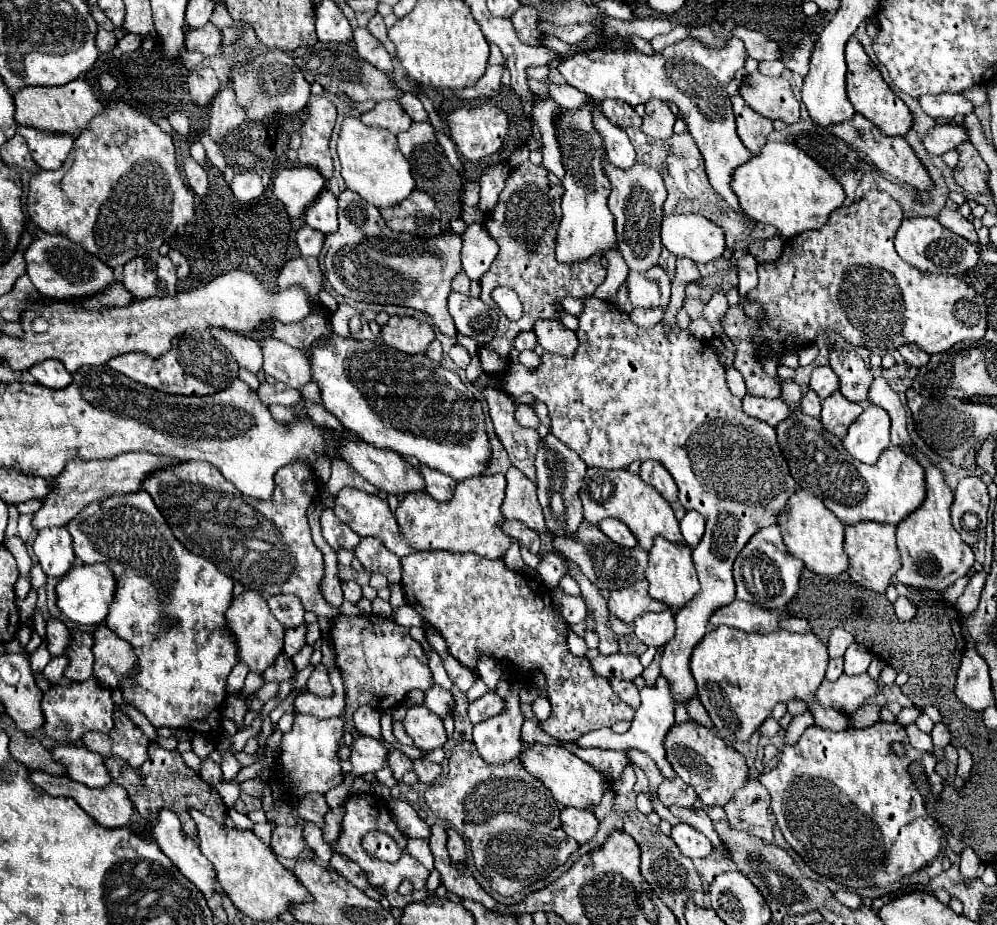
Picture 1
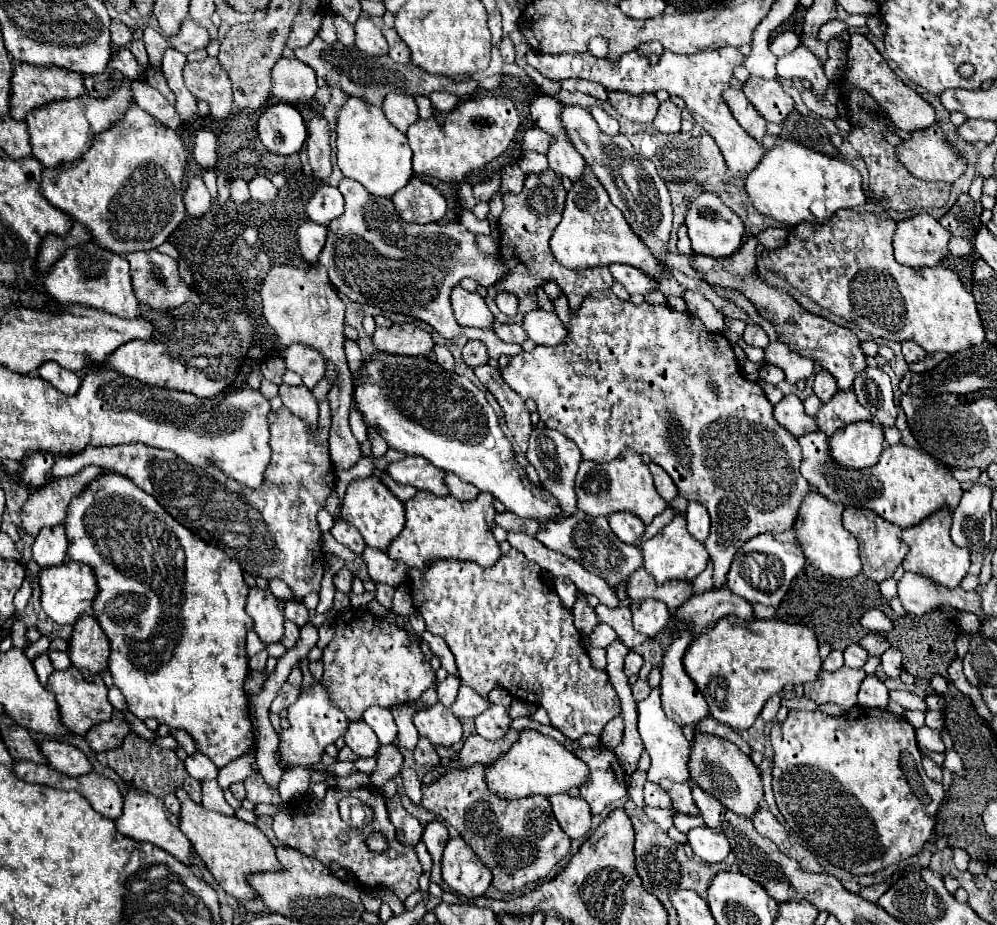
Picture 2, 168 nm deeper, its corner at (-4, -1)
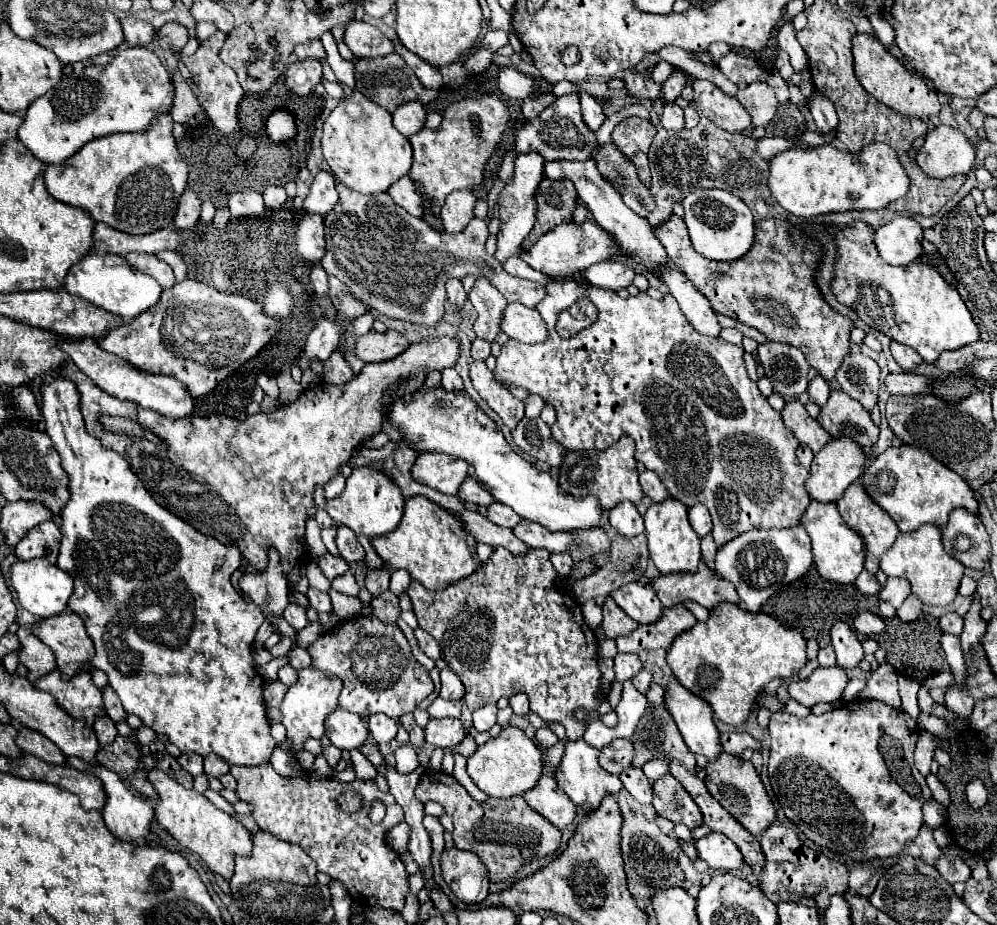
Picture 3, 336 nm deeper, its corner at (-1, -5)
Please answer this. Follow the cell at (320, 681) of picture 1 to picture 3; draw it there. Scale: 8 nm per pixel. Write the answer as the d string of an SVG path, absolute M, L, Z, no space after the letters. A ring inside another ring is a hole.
M295 648L289 652L289 664L295 668L295 670L301 670L301 668L309 668L311 666L311 656L307 650L303 648Z

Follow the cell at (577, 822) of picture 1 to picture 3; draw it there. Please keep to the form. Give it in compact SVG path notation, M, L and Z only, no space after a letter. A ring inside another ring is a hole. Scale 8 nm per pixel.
M543 772L539 784L527 792L525 802L537 810L541 816L545 816L553 826L559 830L565 830L575 822L577 816L577 806L573 800L559 788L551 772Z

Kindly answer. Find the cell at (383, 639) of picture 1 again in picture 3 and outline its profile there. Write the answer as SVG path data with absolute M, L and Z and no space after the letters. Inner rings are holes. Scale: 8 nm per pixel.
M357 616L339 622L319 636L307 652L311 654L315 668L343 680L339 706L347 712L359 714L361 718L383 712L397 720L399 716L413 712L433 692L433 680L427 668L413 658L409 642L397 624Z

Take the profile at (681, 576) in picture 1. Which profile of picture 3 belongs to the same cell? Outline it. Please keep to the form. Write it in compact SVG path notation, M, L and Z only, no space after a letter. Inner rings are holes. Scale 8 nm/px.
M665 500L661 504L651 504L645 512L645 534L649 540L649 554L653 564L661 574L673 572L695 572L701 562L701 548L699 536L691 528L687 520L687 506L677 500Z

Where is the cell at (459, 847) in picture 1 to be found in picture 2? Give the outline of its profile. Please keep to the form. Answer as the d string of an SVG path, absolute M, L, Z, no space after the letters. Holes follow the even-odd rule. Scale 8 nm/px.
M458 836L446 842L442 856L442 880L466 898L484 896L492 882L492 872L486 868L474 850Z

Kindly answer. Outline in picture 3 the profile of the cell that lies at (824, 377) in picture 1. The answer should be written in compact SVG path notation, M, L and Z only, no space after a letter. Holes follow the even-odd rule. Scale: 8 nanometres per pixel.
M815 376L809 384L809 400L815 402L817 406L823 406L829 400L829 394L831 394L831 390L829 390L827 382L821 376Z

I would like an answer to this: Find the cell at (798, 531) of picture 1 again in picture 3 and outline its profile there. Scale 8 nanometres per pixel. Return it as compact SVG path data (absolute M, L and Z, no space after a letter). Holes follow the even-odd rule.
M811 500L809 508L805 510L803 518L801 518L801 526L807 530L811 542L813 542L813 566L817 568L817 572L831 582L837 584L851 584L857 580L857 576L863 570L863 560L865 560L865 552L863 552L863 540L857 532L853 532L841 518L837 504L835 502L819 502L819 500Z

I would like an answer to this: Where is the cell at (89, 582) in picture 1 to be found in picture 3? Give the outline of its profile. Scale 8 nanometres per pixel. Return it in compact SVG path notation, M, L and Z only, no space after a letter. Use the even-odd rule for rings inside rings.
M31 560L31 562L15 562L11 568L11 586L17 592L17 598L25 610L35 614L37 618L51 618L57 614L63 614L69 598L75 590L73 576L65 570L61 570L55 564L49 564L47 560Z

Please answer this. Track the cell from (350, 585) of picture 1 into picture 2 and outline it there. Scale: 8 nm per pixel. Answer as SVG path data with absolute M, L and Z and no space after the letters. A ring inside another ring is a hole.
M342 568L340 572L334 574L334 586L336 586L336 590L350 594L350 582L352 582L352 572L348 568Z

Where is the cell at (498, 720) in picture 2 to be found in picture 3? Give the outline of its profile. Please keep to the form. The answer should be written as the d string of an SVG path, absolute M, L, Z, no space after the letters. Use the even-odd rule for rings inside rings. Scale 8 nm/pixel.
M487 704L487 706L479 708L473 714L473 726L475 726L475 730L477 732L491 730L491 726L497 722L497 712L499 712L499 708L495 704Z

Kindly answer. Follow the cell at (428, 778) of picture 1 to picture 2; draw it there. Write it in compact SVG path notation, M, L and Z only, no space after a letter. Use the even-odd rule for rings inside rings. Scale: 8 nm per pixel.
M424 736L418 740L418 746L414 750L414 758L418 764L430 764L430 766L438 766L440 764L440 756L436 754L436 746L430 744L428 740L424 740Z

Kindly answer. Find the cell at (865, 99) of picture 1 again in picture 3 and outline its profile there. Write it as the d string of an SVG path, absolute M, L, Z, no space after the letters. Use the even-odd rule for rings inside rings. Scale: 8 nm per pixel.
M857 34L853 38L853 58L855 58L855 74L857 74L857 80L861 82L861 86L873 98L883 102L891 110L899 112L901 116L919 118L919 120L939 114L941 104L937 100L937 92L929 90L929 86L921 78L917 78L909 70L905 70L901 66L901 62L897 58L893 58L877 38L873 38L869 34Z

